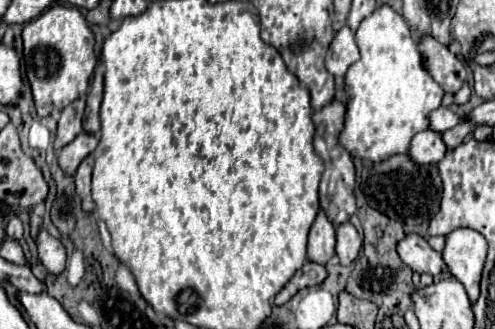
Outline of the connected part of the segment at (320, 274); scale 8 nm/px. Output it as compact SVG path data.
M306 263L302 269L298 269L294 273L294 277L284 285L284 289L276 295L274 299L274 305L284 305L292 295L296 295L300 289L304 287L312 287L312 285L320 285L324 279L326 279L328 271L324 265L318 265L318 263Z

